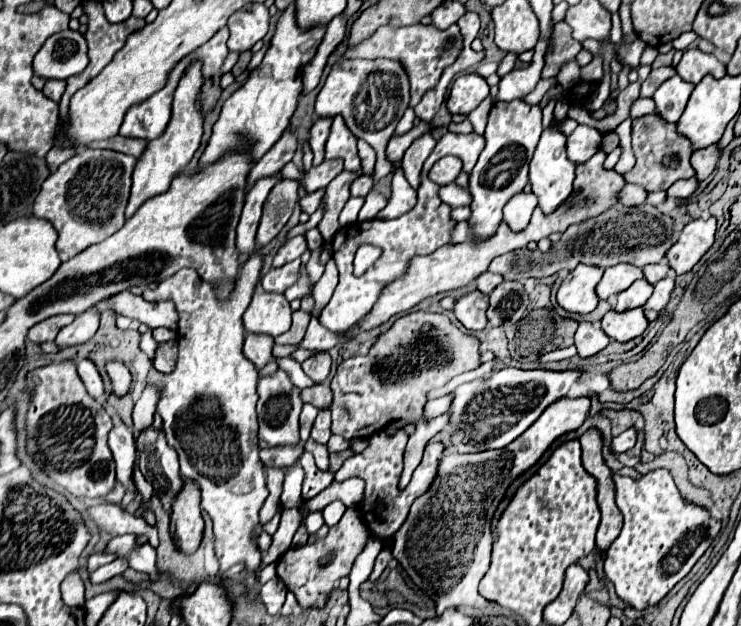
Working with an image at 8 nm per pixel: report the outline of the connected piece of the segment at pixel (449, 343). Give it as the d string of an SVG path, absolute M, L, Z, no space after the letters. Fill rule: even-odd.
M418 310L418 312L410 312L406 316L400 316L400 318L396 318L396 322L386 332L382 332L376 338L376 342L372 344L368 354L348 358L338 366L338 372L332 380L332 392L334 392L334 398L332 398L332 434L340 434L344 438L368 438L368 436L380 432L392 420L398 420L398 418L414 420L419 433L409 437L404 450L404 467L402 476L400 476L400 488L406 488L410 478L412 478L412 472L416 470L416 466L422 460L424 446L428 444L428 440L436 432L440 432L450 422L448 412L444 412L432 420L424 418L424 406L428 402L428 398L426 398L428 392L434 388L446 386L454 376L468 372L468 370L474 370L478 366L480 366L480 340L472 334L460 332L460 328L456 328L446 314L432 314L432 312Z

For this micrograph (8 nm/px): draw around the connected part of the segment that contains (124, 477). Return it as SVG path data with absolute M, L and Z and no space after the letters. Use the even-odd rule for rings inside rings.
M114 416L114 428L108 434L108 446L116 460L116 478L128 488L128 494L124 496L120 507L125 510L134 498L134 484L132 484L132 466L136 460L136 446L132 430L120 420L120 416Z

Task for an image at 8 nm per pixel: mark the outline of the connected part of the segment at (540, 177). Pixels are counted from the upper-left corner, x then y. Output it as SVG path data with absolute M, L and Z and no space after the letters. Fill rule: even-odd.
M558 102L556 110L554 110L552 124L542 132L540 144L538 144L538 148L534 152L534 158L532 158L532 164L530 164L532 192L538 196L538 206L544 212L556 210L556 206L560 206L572 192L574 164L566 156L566 134L560 130L560 122L566 122L566 118L568 118L568 104L566 102Z

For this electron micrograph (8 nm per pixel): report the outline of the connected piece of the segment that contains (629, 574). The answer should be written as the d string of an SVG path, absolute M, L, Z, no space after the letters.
M652 470L638 480L616 474L616 500L618 500L616 504L624 516L624 526L622 526L618 538L606 550L608 556L604 560L604 574L606 574L606 580L610 580L614 584L616 594L628 606L632 606L636 610L646 610L650 606L656 606L692 570L692 566L698 562L698 558L704 554L704 550L718 536L722 522L718 518L712 518L712 514L704 506L700 506L692 500L686 500L680 494L672 474L668 470Z

